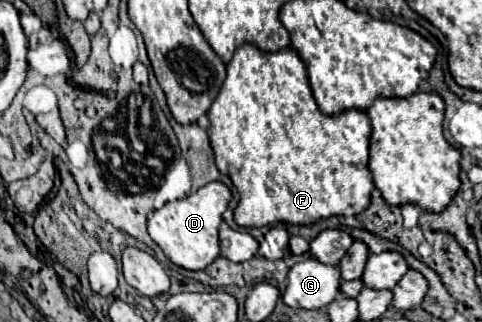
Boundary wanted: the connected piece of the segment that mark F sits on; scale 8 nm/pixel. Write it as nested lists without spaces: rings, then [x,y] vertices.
[[[252,43],[240,45],[226,65],[226,79],[208,111],[208,119],[216,167],[232,179],[240,193],[240,203],[234,211],[234,221],[240,227],[264,227],[270,223],[310,225],[332,215],[358,215],[368,207],[374,189],[368,171],[370,119],[358,109],[324,115],[312,97],[306,65],[292,47],[268,53]]]

